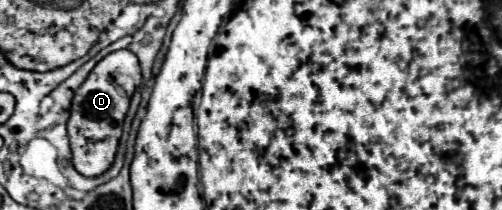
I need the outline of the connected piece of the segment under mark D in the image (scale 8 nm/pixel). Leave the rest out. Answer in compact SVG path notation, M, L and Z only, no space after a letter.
M116 50L106 54L88 74L84 84L76 90L70 108L68 136L72 146L72 164L84 176L100 176L106 172L116 156L116 148L122 136L122 122L130 106L130 98L136 84L142 82L140 64L128 50Z

